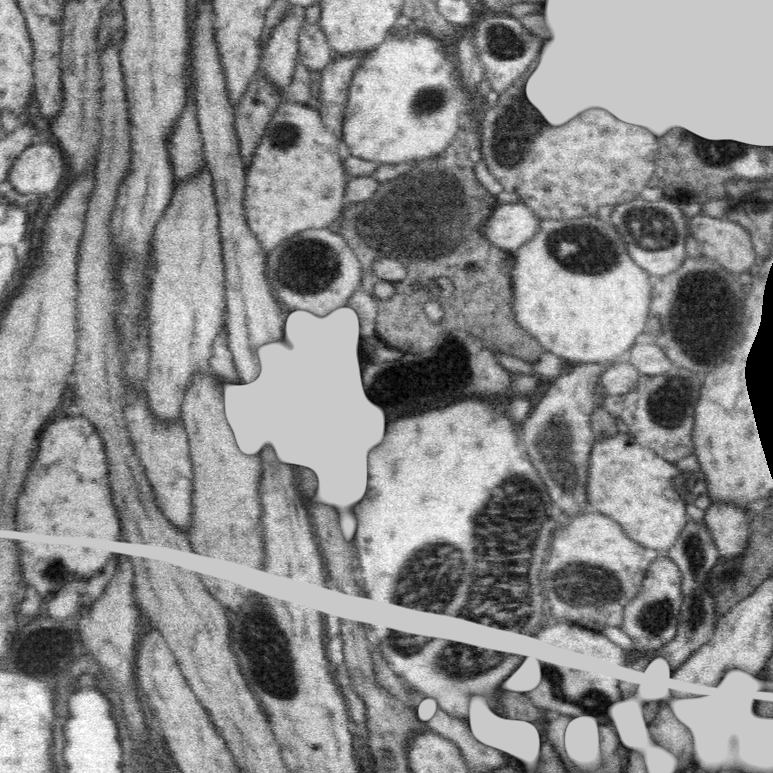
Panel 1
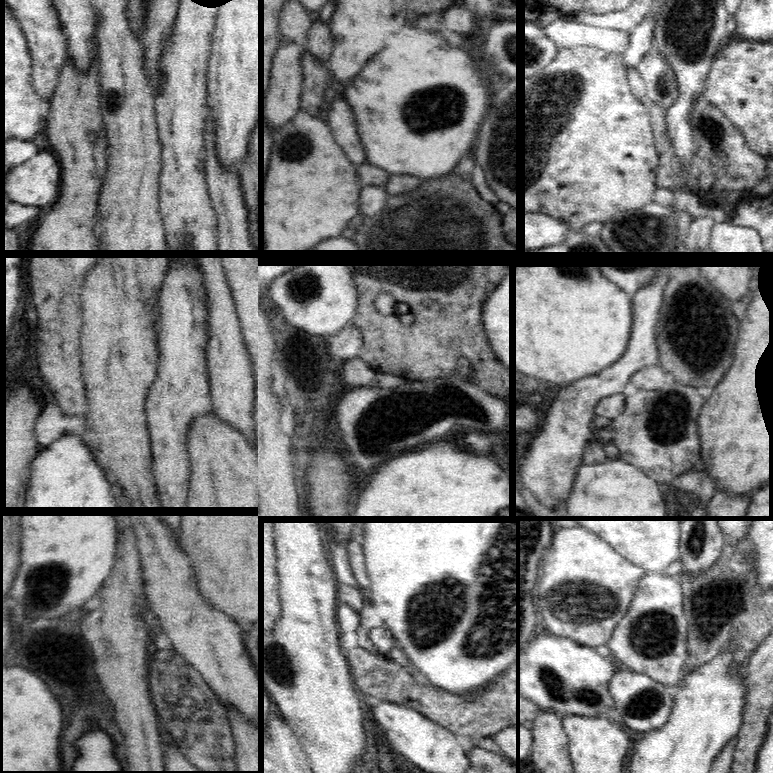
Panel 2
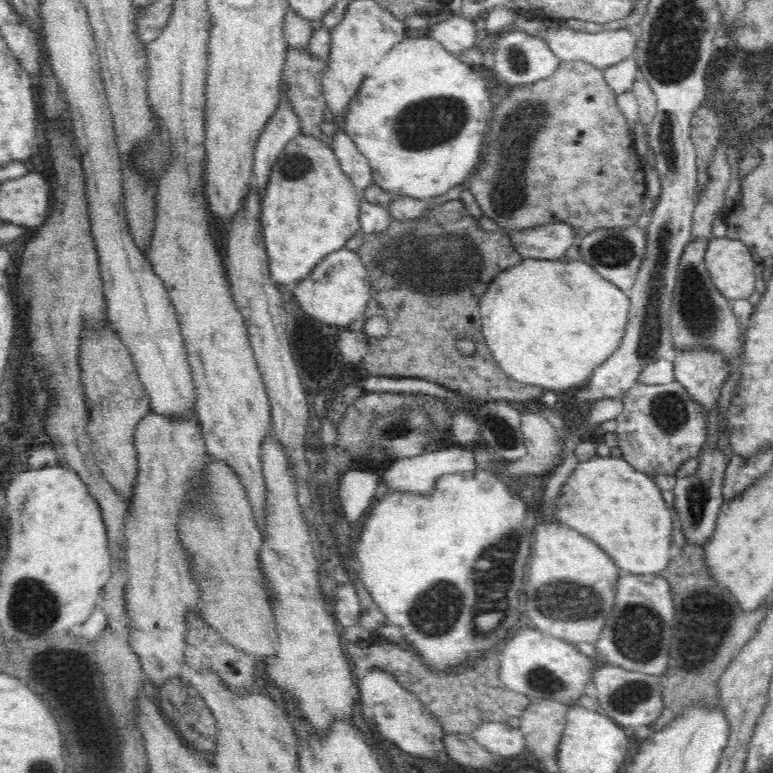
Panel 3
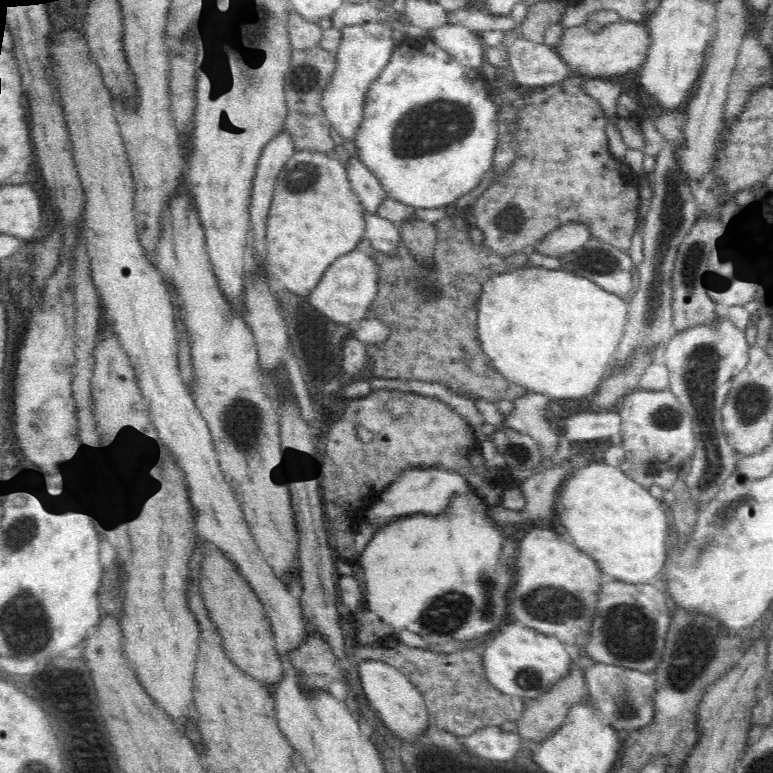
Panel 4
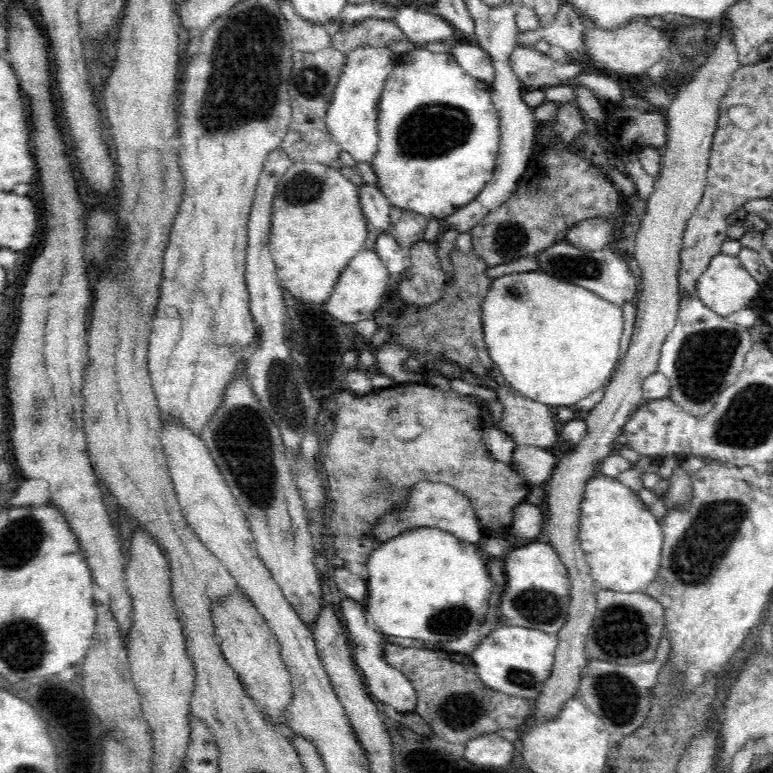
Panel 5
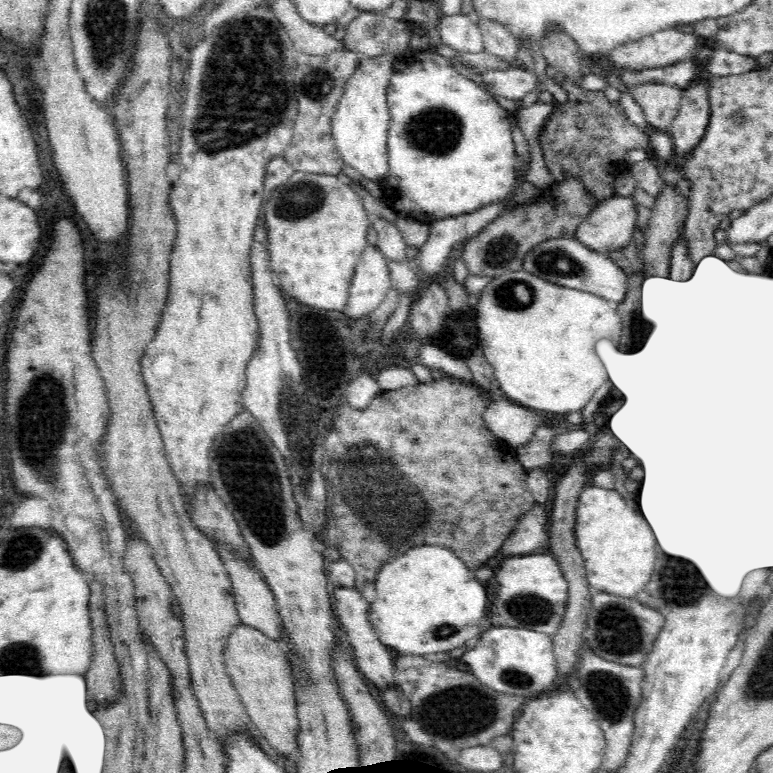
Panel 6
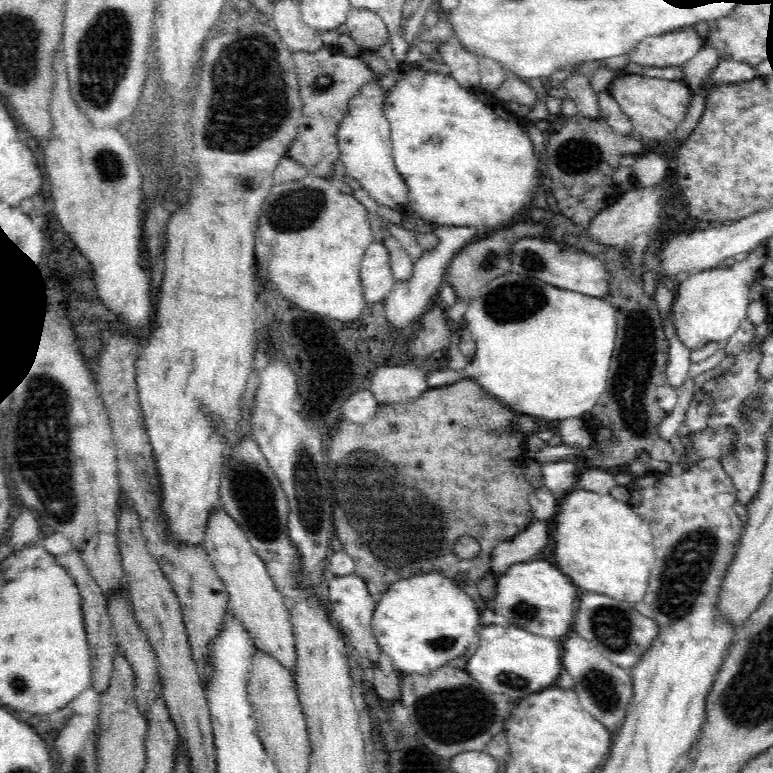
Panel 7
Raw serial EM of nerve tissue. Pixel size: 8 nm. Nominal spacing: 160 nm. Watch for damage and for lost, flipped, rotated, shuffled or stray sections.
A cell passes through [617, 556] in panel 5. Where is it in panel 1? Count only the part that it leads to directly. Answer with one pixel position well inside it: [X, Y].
[633, 486]

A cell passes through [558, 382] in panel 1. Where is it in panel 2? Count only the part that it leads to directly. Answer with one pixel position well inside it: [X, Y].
[556, 453]

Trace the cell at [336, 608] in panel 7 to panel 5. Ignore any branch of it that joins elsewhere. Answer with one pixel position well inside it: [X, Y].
[389, 686]

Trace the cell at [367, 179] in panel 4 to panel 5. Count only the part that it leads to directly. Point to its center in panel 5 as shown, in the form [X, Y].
[376, 208]

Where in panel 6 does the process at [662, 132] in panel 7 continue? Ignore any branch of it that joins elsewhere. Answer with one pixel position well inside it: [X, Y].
[660, 103]

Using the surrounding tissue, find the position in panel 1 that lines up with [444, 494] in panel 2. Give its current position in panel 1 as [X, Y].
[452, 478]

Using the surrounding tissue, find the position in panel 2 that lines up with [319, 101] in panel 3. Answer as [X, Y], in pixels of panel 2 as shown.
[325, 93]

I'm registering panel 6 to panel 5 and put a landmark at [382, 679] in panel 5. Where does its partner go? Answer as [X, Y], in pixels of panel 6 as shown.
[382, 679]

